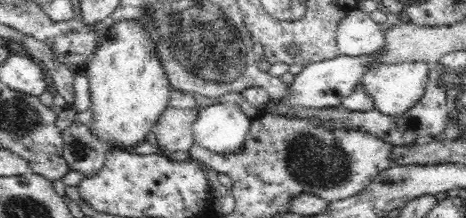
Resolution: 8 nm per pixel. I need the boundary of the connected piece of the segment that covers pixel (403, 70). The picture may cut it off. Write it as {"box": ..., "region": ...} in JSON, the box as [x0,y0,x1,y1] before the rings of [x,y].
{"box":[361,61,431,115],"region":[[[406,61],[388,65],[376,65],[361,75],[364,91],[373,99],[373,106],[384,115],[402,115],[414,107],[424,95],[429,84],[428,74],[431,65],[422,61]]]}

